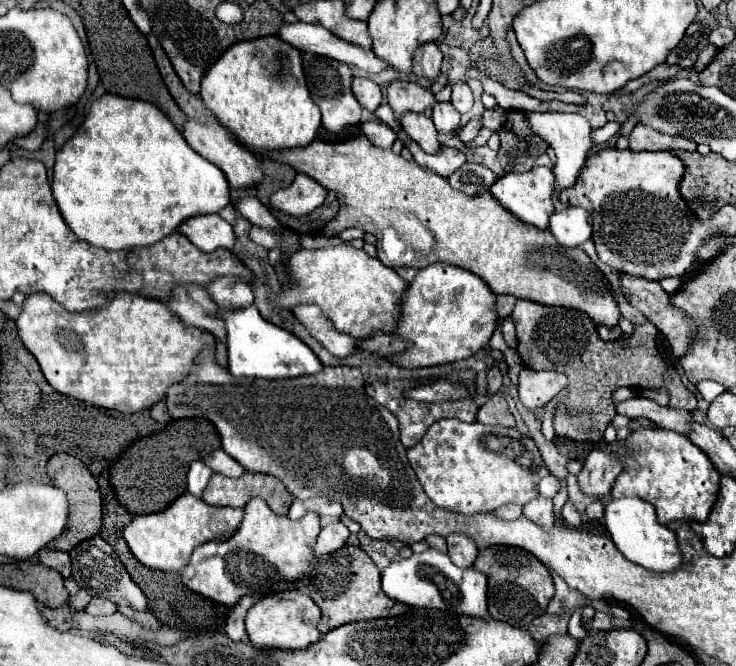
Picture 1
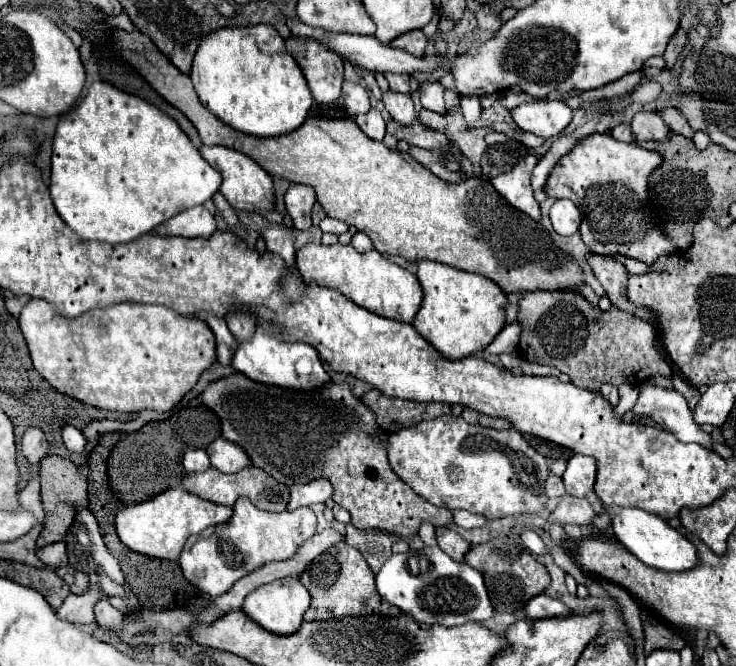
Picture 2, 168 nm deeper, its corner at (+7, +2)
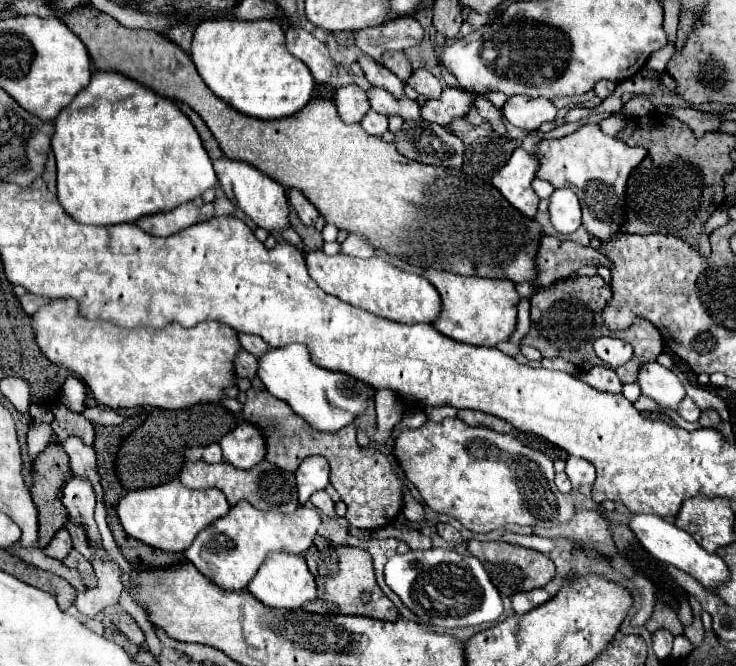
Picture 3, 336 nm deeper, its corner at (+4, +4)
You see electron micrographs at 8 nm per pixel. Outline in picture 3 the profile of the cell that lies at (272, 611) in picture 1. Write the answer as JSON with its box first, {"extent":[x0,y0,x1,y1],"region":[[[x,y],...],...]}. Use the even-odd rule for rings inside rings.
{"extent":[246,553,316,609],"region":[[[276,553],[260,565],[256,577],[248,583],[246,587],[260,603],[266,607],[274,609],[300,609],[306,601],[312,601],[316,597],[316,583],[314,577],[308,571],[308,565],[302,555],[292,555],[292,553]]]}

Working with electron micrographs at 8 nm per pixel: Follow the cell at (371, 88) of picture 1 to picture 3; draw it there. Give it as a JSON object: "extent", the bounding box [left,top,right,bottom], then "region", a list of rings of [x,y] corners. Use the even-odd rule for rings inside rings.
{"extent":[334,85,370,123],"region":[[[344,85],[336,91],[334,99],[340,117],[346,123],[360,123],[362,117],[370,111],[370,101],[368,95],[362,87],[358,85]]]}

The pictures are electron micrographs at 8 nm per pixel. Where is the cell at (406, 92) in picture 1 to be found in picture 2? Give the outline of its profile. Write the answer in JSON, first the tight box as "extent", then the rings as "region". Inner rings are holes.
{"extent":[385,73,411,95],"region":[[[385,73],[387,81],[389,81],[389,87],[393,91],[399,91],[399,93],[405,93],[409,95],[411,89],[409,89],[409,75],[397,75],[397,73]]]}

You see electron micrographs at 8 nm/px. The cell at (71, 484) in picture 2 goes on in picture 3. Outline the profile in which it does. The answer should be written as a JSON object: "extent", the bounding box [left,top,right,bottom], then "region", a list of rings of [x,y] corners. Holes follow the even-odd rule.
{"extent":[32,443,72,549],"region":[[[52,443],[48,445],[40,455],[38,459],[34,461],[34,487],[32,487],[32,499],[38,507],[38,525],[40,525],[40,539],[38,539],[38,545],[44,549],[52,537],[62,529],[66,527],[68,523],[68,513],[66,513],[66,507],[62,505],[60,501],[60,491],[62,487],[66,485],[66,481],[72,479],[72,469],[70,469],[70,461],[68,461],[68,455],[64,453],[64,449],[58,445],[58,443]]]}

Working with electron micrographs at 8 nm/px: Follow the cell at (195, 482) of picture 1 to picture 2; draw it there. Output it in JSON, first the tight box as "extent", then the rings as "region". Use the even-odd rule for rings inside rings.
{"extent":[183,449,211,473],"region":[[[191,449],[185,453],[183,457],[183,465],[189,473],[195,473],[195,471],[205,471],[211,467],[209,463],[209,455],[203,451],[203,449]]]}

